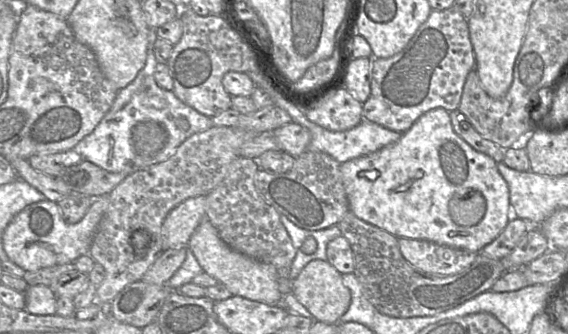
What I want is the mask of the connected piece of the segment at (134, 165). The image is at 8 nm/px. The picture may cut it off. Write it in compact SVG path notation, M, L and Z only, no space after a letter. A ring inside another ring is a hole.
M151 33L148 35L145 66L127 87L118 91L112 107L95 129L73 148L83 160L108 172L131 174L164 162L176 153L187 138L213 127L210 117L183 103L173 91L163 89L157 84L154 73L158 62L153 44L149 43L150 36ZM178 117L188 120L187 130L181 130L175 125L174 120Z

